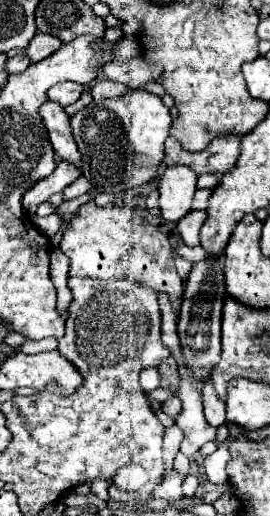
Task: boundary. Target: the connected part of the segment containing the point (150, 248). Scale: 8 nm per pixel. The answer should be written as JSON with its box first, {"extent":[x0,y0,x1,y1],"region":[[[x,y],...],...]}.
{"extent":[60,202,184,298],"region":[[[94,202],[82,204],[76,216],[66,222],[60,250],[70,258],[70,276],[98,280],[128,276],[148,288],[164,290],[174,298],[184,290],[184,282],[174,268],[174,254],[168,234],[148,224],[130,208],[100,208]]]}

